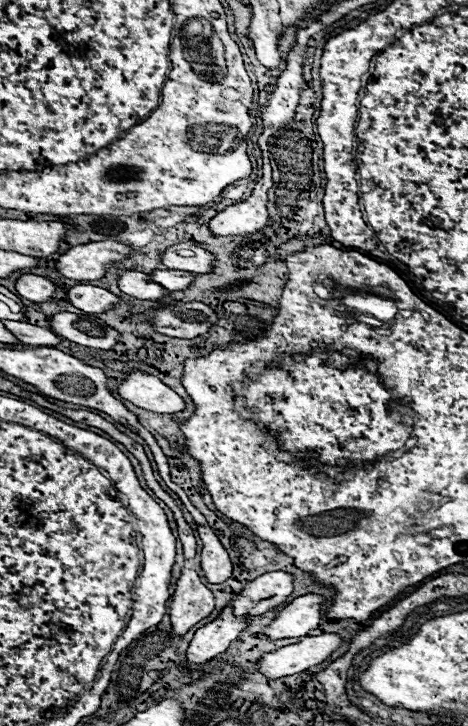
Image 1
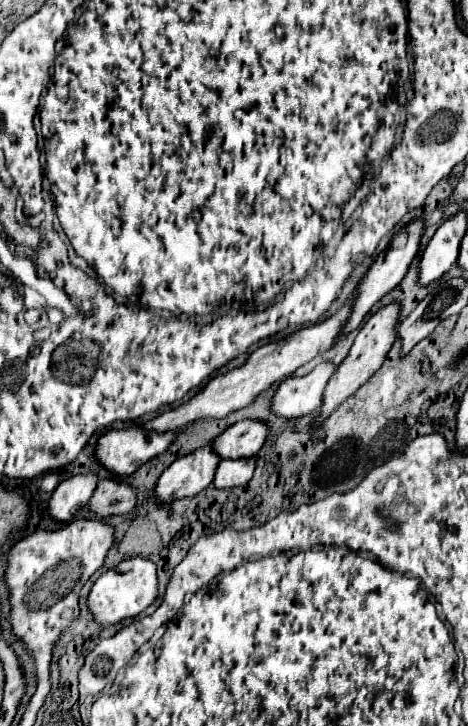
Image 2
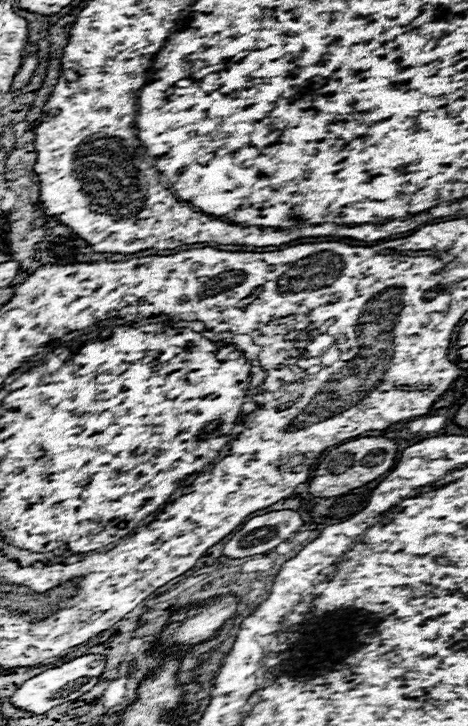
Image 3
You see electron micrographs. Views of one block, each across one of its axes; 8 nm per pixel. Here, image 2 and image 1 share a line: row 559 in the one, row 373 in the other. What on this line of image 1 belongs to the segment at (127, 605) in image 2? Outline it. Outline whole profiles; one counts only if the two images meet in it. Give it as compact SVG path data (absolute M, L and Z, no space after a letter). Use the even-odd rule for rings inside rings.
M140 370L130 372L128 378L118 386L118 392L134 406L156 414L176 414L186 408L184 400L174 390L162 384L156 376Z

